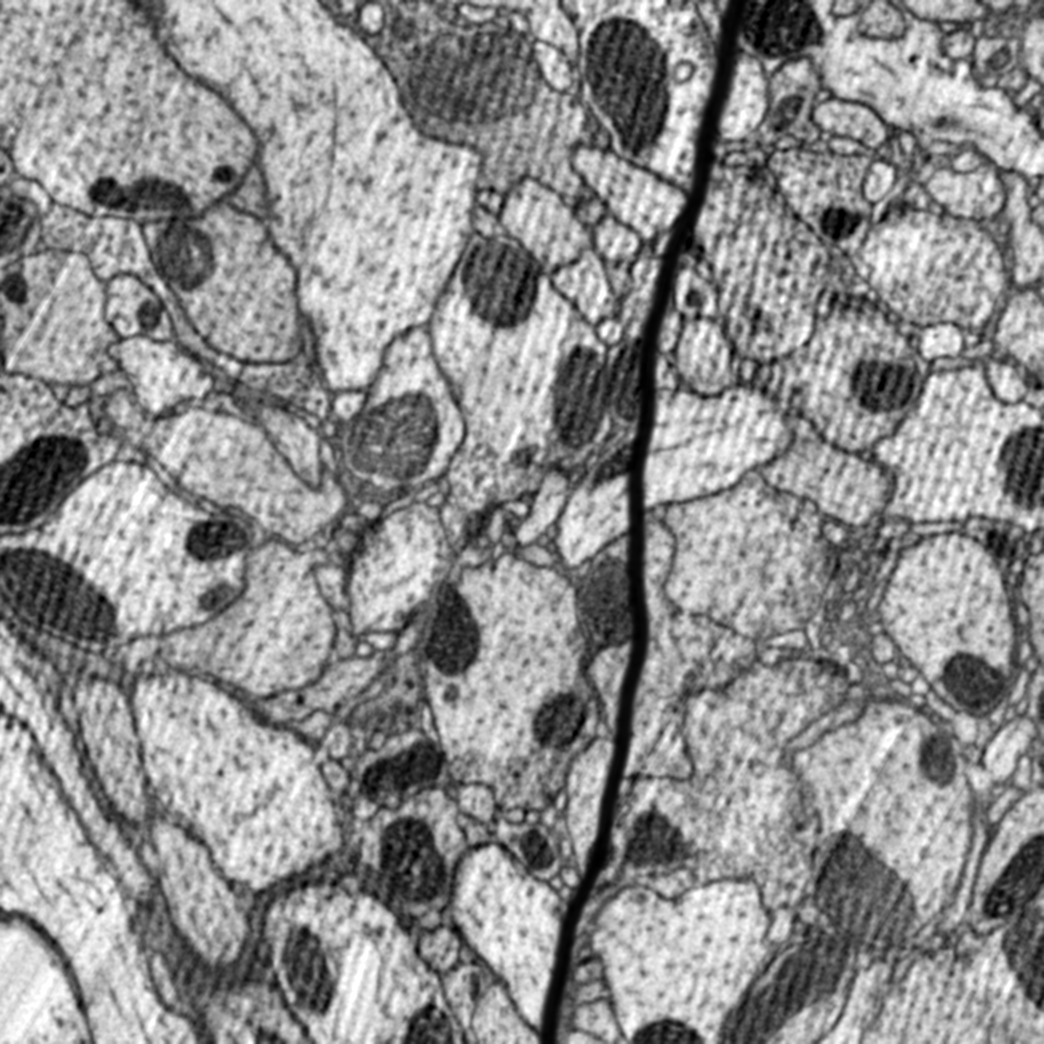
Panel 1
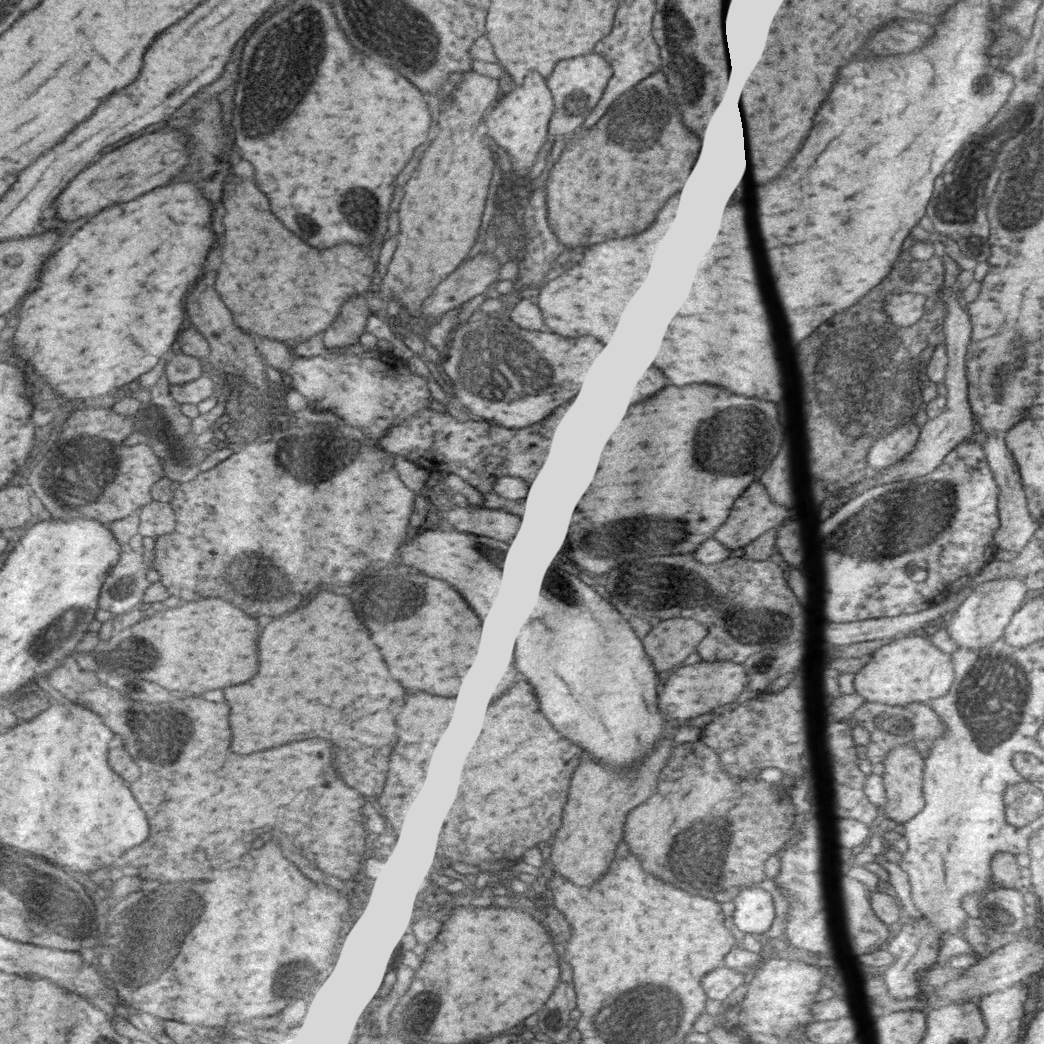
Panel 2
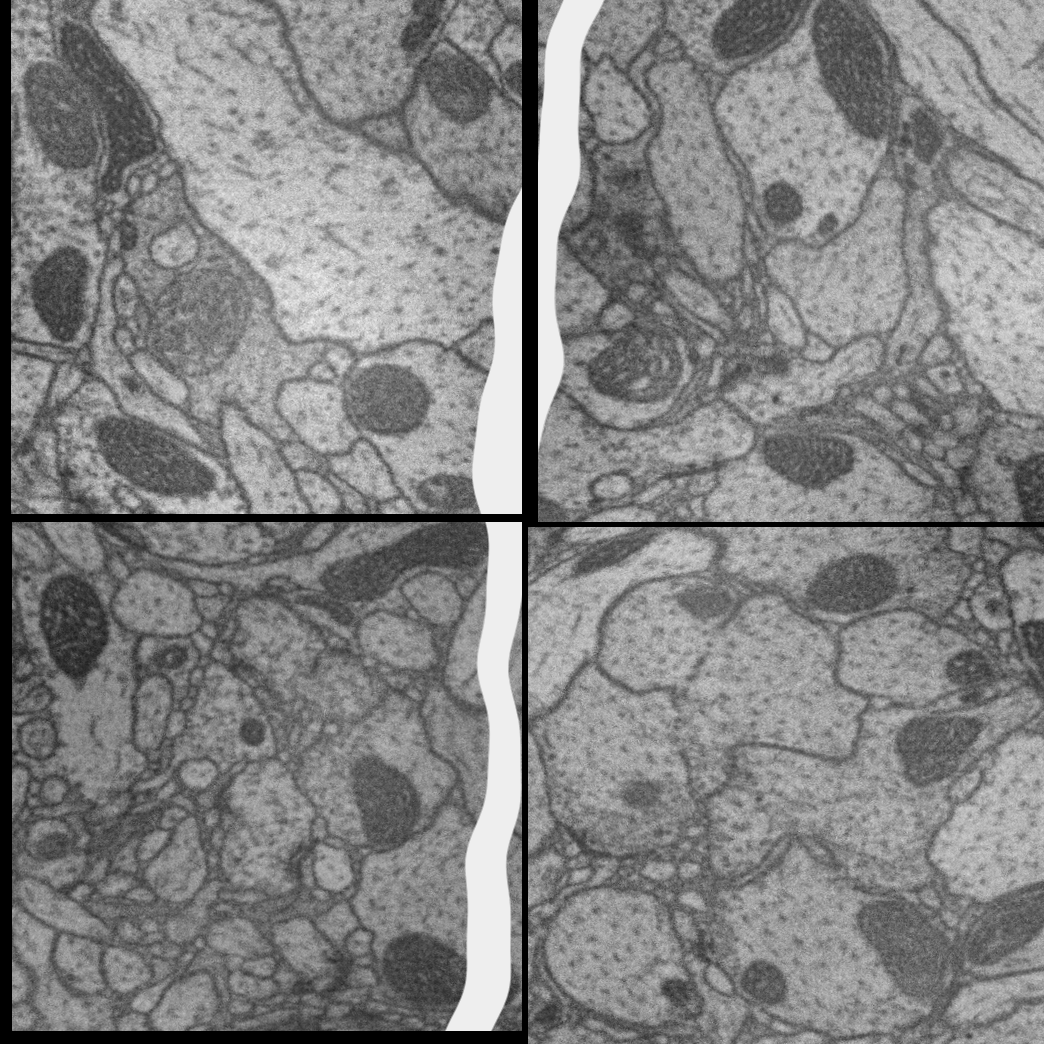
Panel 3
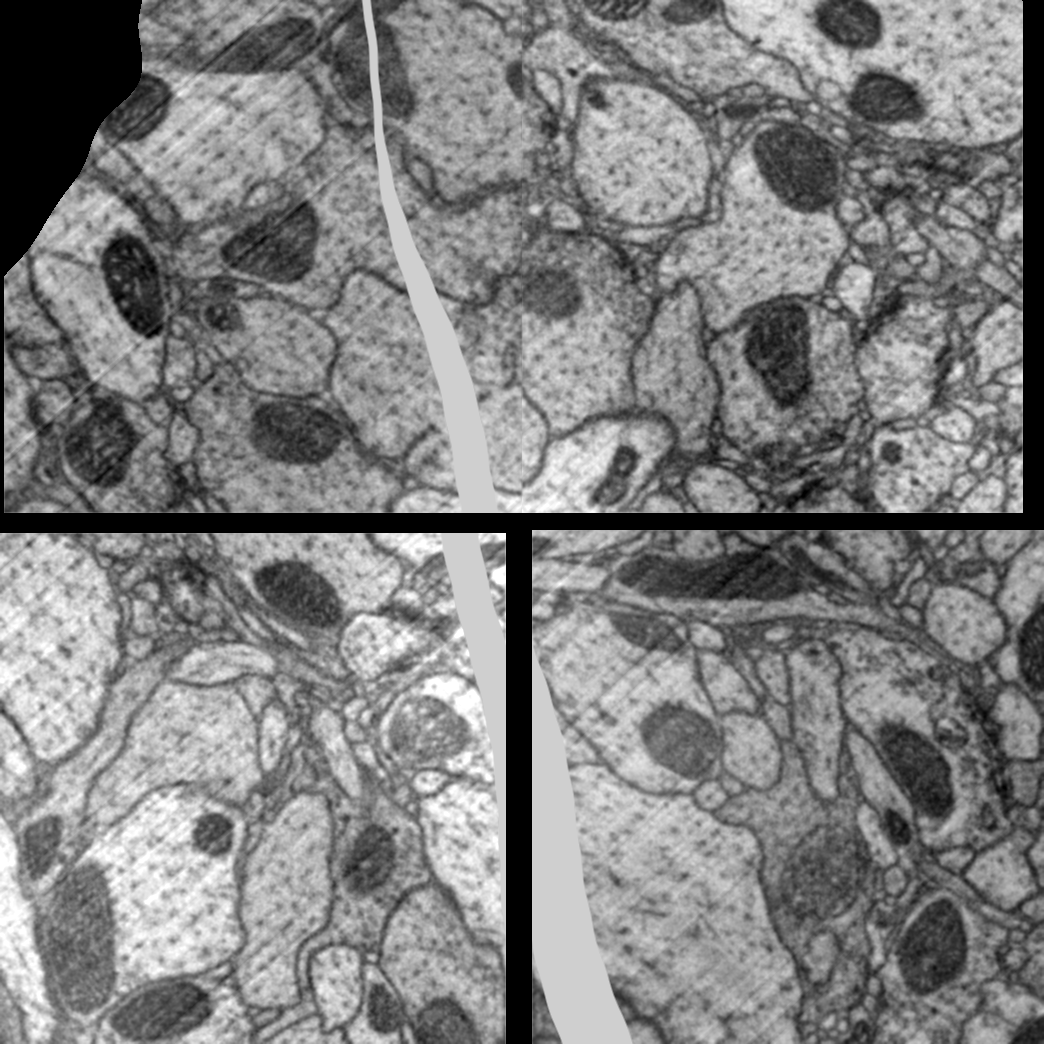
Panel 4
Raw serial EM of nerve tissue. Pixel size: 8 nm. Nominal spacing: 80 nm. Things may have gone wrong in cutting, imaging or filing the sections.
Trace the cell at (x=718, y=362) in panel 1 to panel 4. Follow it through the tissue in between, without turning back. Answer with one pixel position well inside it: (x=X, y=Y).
(x=724, y=499)

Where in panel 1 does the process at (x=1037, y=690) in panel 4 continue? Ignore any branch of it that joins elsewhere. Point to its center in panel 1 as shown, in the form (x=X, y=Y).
(x=778, y=18)

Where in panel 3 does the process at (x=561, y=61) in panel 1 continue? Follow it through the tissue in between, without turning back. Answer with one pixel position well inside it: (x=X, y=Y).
(x=166, y=383)

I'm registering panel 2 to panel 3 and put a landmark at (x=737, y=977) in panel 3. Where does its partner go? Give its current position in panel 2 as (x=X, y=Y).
(x=324, y=968)

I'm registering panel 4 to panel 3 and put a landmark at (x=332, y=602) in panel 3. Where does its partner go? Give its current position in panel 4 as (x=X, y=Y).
(x=797, y=562)

